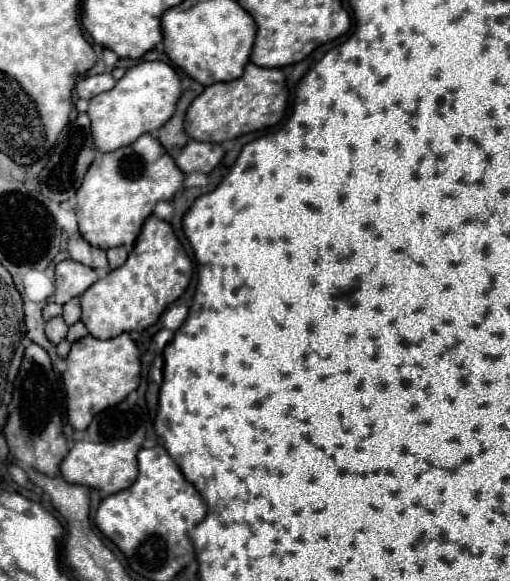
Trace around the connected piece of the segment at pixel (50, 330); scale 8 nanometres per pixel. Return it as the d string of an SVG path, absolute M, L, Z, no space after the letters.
M53 317L47 321L45 325L45 333L47 333L47 339L53 343L53 345L59 345L65 337L67 337L67 325L61 317Z

